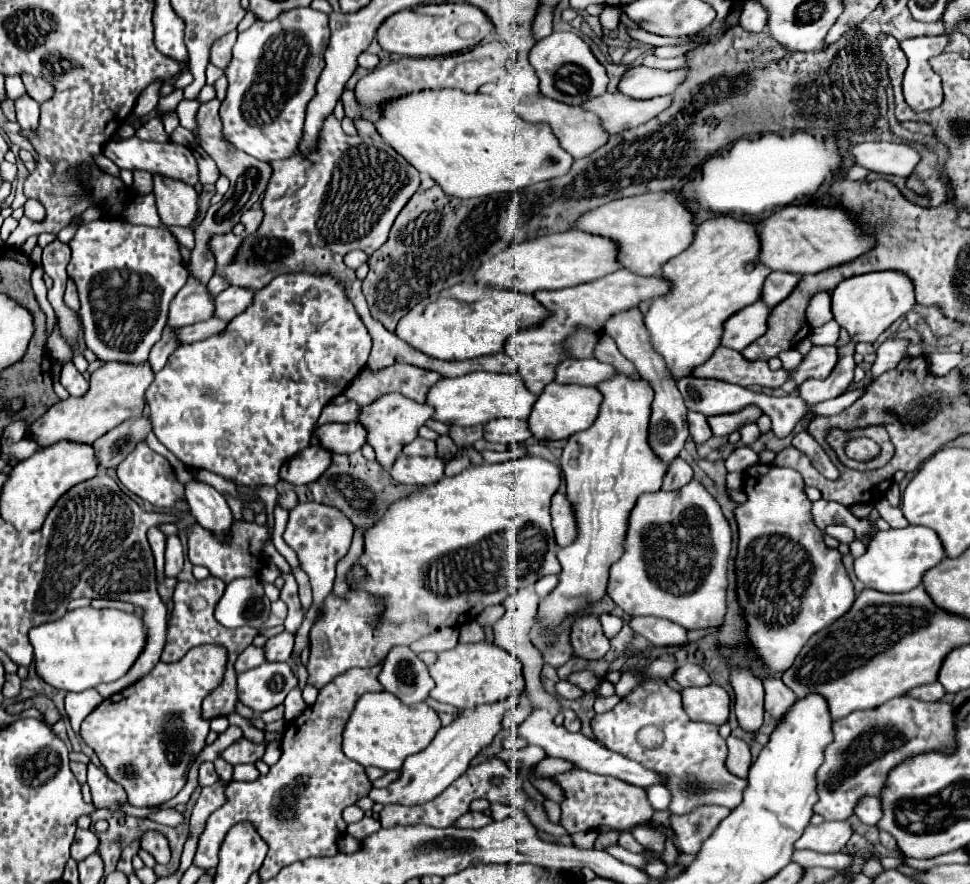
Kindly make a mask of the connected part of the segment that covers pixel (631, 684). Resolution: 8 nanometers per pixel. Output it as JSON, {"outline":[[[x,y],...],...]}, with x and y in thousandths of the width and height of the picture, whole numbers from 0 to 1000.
{"outline":[[[642,760],[640,762],[640,769],[634,774],[634,785],[638,787],[638,790],[642,790],[648,781],[653,781],[655,776],[659,774],[659,767],[657,765],[653,765],[653,762],[648,762],[648,760]]]}

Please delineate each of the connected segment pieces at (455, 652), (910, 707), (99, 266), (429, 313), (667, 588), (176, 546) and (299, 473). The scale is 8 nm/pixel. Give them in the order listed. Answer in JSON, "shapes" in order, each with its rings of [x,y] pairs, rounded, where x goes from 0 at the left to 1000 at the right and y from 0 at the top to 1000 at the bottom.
{"shapes":[[[[502,726],[471,729],[465,735],[453,738],[448,751],[442,753],[442,760],[444,767],[448,769],[448,778],[442,783],[442,787],[448,790],[451,794],[465,796],[475,803],[533,787],[541,778],[537,749],[521,733]]],[[[925,787],[898,803],[884,803],[859,817],[859,839],[851,846],[851,860],[842,871],[844,907],[838,919],[851,928],[873,928],[888,900],[904,900],[914,873],[933,855],[954,848],[982,846],[982,799],[976,794],[952,794]]],[[[98,249],[86,253],[71,278],[73,296],[69,310],[81,330],[88,391],[106,410],[147,412],[156,391],[168,378],[174,339],[193,319],[182,271],[170,258]]],[[[475,319],[448,333],[448,339],[440,337],[428,344],[428,348],[411,362],[407,378],[444,405],[484,407],[521,396],[523,380],[535,371],[556,369],[564,360],[564,348],[560,348],[547,333]]],[[[719,543],[702,554],[677,554],[661,559],[648,581],[648,597],[642,611],[642,629],[628,643],[626,672],[648,697],[677,697],[708,713],[739,710],[747,695],[749,631],[754,624],[754,597],[739,566]]],[[[182,606],[172,609],[170,620],[170,654],[180,654],[189,643],[189,618]]],[[[316,505],[314,509],[306,511],[298,525],[294,523],[290,527],[290,543],[310,550],[310,548],[319,548],[325,545],[333,532],[337,532],[337,525],[341,520],[341,514],[329,505]]]]}

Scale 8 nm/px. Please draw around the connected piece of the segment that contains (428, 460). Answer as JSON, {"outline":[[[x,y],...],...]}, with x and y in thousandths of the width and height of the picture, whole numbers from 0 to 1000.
{"outline":[[[411,514],[403,529],[403,538],[413,548],[442,550],[457,541],[457,529],[459,529],[459,523],[451,516]]]}

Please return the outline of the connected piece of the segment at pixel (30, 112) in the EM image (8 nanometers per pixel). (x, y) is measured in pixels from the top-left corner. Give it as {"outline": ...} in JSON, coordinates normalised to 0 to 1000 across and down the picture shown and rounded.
{"outline":[[[26,109],[15,113],[15,122],[18,122],[18,138],[22,147],[36,149],[40,145],[40,118],[30,109]]]}

